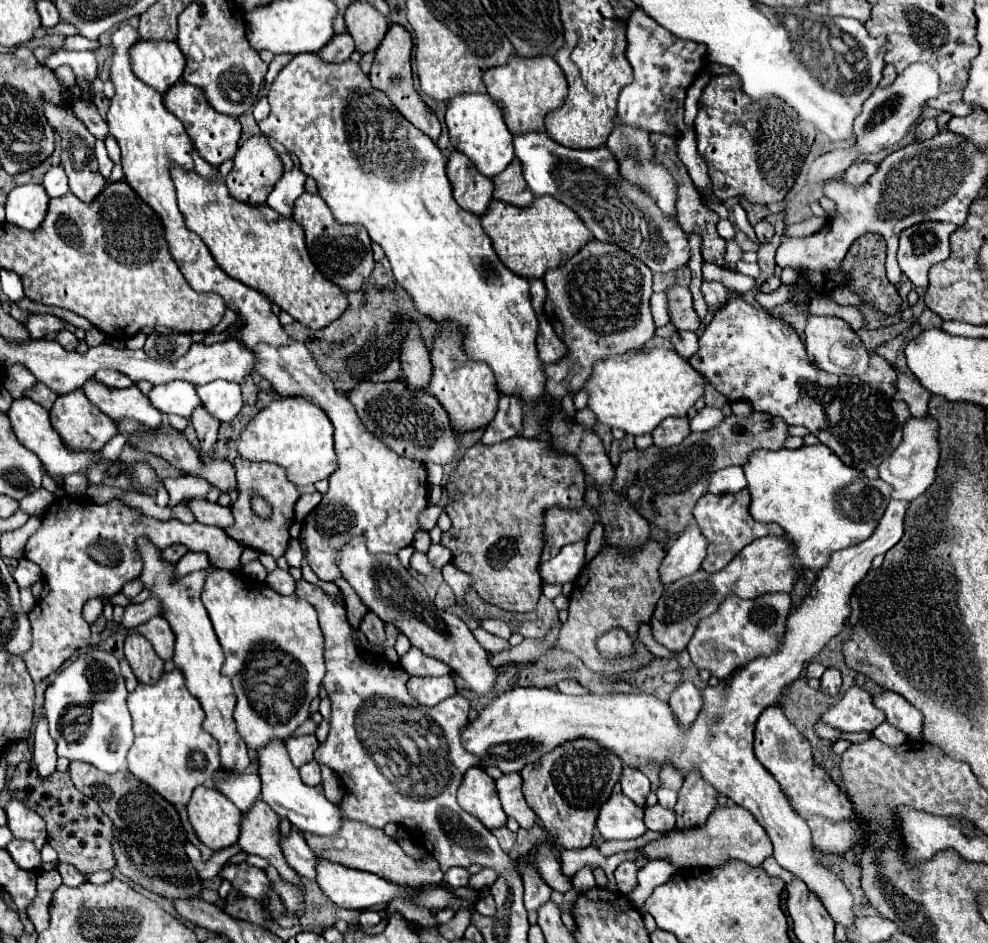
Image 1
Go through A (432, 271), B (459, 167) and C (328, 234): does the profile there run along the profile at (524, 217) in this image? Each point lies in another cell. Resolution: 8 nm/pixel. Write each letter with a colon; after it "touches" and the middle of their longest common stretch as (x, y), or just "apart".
A: touches (496, 252)
B: touches (486, 208)
C: apart

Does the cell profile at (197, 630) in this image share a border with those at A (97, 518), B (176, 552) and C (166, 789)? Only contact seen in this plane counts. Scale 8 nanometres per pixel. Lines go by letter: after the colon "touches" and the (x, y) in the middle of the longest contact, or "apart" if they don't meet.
A: touches (140, 552)
B: touches (165, 560)
C: touches (204, 715)

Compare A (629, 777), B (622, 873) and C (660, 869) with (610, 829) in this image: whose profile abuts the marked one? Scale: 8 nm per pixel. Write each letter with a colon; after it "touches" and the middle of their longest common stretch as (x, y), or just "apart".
A: touches (632, 800)
B: apart
C: apart

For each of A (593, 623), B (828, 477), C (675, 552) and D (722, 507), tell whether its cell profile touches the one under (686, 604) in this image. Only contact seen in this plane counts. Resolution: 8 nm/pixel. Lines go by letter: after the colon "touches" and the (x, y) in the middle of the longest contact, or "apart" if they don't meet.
A: touches (656, 605)
B: touches (792, 545)
C: touches (683, 577)
D: touches (740, 551)

